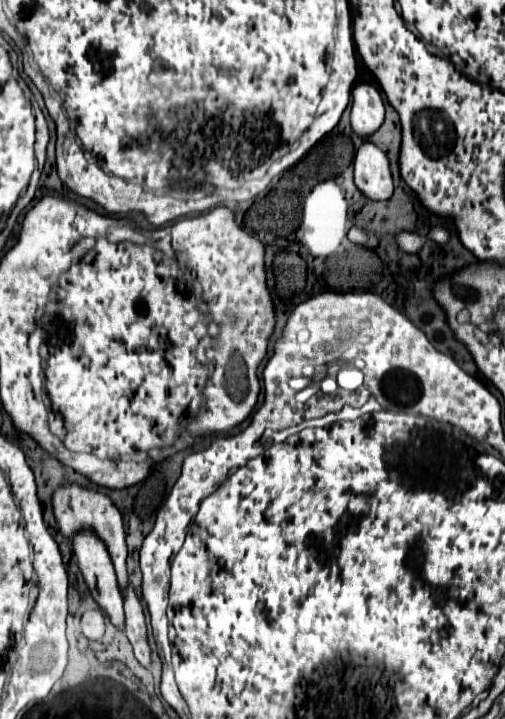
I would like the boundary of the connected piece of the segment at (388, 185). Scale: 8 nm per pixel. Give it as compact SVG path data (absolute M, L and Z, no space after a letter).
M364 140L354 158L354 184L370 200L392 196L392 172L388 156L370 140Z

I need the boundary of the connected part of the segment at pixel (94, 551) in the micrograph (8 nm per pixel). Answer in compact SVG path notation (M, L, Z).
M80 528L74 538L74 556L78 560L78 568L82 570L84 574L84 580L94 596L94 600L98 602L98 606L110 616L112 624L122 628L124 626L124 610L122 610L122 594L120 594L120 586L118 586L118 580L116 580L116 572L114 572L114 566L112 566L112 560L110 560L110 552L106 550L106 544L102 542L102 538L98 538L98 534L90 528Z

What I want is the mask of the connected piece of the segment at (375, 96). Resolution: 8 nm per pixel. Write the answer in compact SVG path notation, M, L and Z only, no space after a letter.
M356 84L352 88L350 122L356 134L370 136L384 122L384 102L372 84Z

